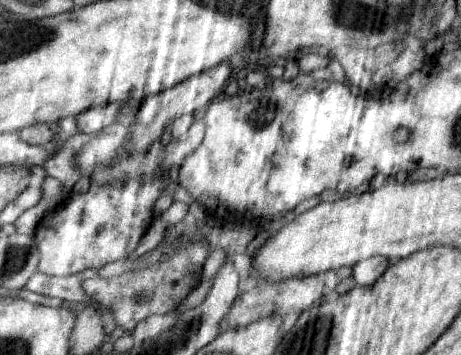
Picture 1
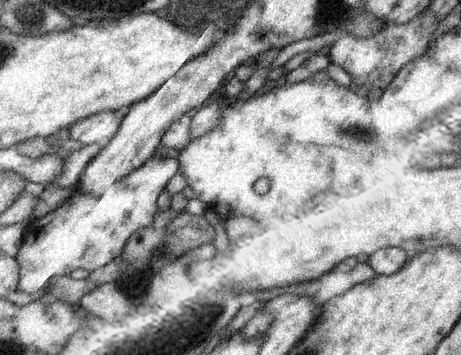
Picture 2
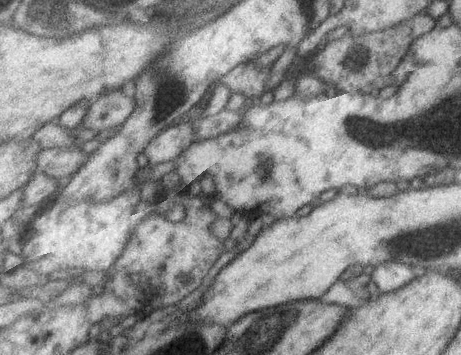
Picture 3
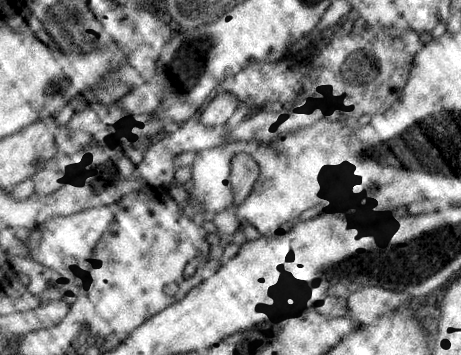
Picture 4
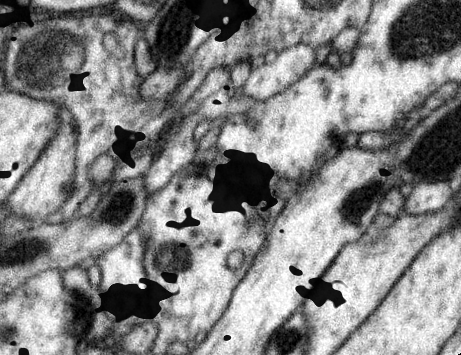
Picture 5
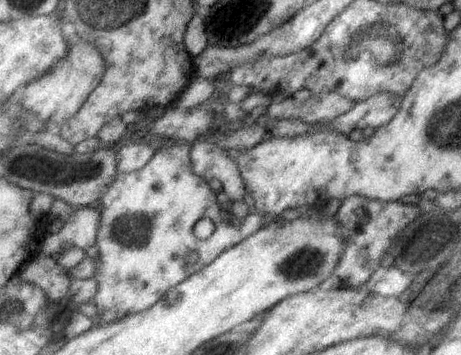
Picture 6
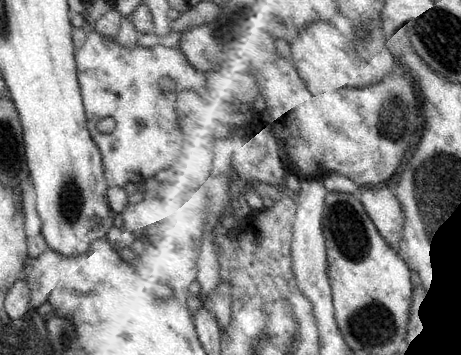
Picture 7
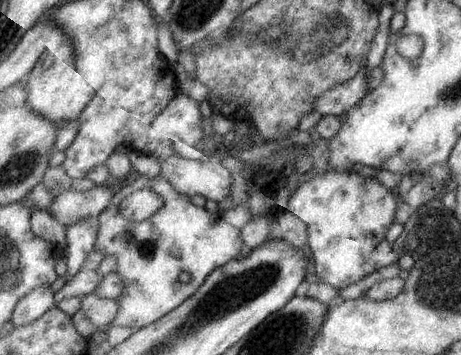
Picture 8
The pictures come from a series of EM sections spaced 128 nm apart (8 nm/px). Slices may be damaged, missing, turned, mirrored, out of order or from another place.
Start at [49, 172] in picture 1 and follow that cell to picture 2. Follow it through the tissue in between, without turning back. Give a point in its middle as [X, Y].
[307, 0]

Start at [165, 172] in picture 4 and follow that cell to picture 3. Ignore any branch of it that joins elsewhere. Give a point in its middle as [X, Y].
[168, 145]

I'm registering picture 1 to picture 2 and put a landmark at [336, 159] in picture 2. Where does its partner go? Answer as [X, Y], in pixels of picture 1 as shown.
[336, 161]

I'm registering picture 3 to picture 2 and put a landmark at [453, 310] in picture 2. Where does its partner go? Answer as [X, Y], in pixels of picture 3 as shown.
[452, 319]

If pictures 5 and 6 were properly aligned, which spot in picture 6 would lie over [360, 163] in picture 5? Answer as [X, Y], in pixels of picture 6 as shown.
[340, 222]

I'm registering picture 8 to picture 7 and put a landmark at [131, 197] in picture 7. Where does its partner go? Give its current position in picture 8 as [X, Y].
[241, 223]

